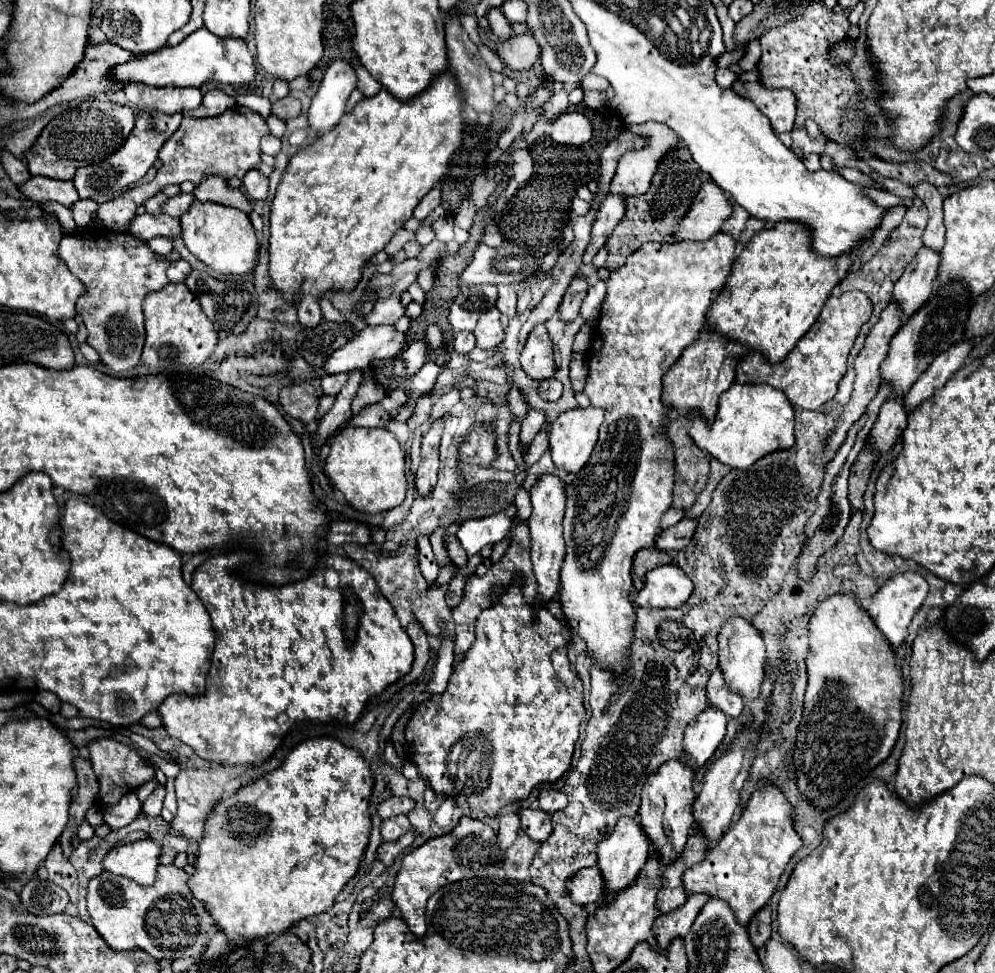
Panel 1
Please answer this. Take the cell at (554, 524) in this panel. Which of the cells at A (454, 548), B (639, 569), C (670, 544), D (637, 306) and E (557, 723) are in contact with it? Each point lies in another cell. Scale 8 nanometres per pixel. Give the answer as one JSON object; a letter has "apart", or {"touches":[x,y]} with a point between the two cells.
{"A":"apart","B":"apart","C":"apart","D":{"touches":[563,541]},"E":{"touches":[538,609]}}

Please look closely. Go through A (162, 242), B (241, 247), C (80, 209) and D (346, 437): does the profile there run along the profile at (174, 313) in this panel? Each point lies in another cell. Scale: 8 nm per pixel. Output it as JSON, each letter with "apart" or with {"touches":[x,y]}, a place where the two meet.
{"A":"apart","B":"apart","C":"apart","D":"apart"}

